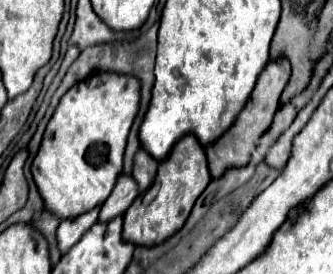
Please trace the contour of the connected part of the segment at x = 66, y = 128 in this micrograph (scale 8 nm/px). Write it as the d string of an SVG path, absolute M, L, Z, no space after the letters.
M97 72L91 78L75 84L59 102L53 118L47 124L39 152L31 164L31 174L45 208L59 220L73 220L109 198L123 166L123 152L133 118L139 110L139 80L115 72Z

